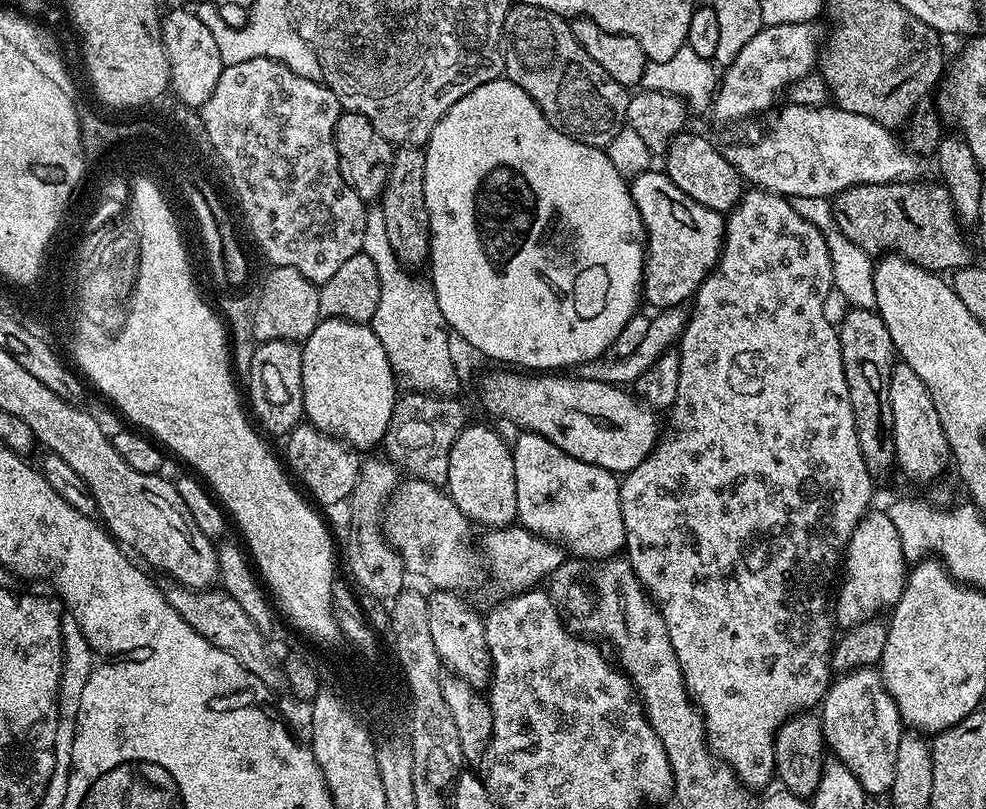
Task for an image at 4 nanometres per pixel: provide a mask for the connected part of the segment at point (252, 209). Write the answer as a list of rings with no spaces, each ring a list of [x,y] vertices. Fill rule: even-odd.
[[[250,58],[250,62],[234,62],[224,66],[222,74],[218,78],[218,86],[214,86],[214,94],[210,94],[208,101],[199,109],[199,114],[210,142],[214,146],[219,146],[220,152],[224,152],[224,160],[228,160],[228,164],[232,164],[236,198],[243,201],[243,223],[244,220],[248,223],[248,228],[252,231],[257,246],[264,251],[269,265],[277,268],[290,266],[294,270],[298,270],[298,274],[310,278],[312,284],[319,286],[325,284],[330,278],[334,278],[334,274],[349,258],[354,258],[354,254],[361,252],[366,234],[368,208],[365,201],[360,200],[358,194],[354,194],[354,190],[350,190],[350,186],[346,186],[346,182],[342,178],[336,149],[336,124],[341,118],[342,109],[340,100],[329,90],[327,84],[319,80],[302,78],[298,74],[294,74],[294,70],[290,70],[284,64],[279,64],[276,60]]]

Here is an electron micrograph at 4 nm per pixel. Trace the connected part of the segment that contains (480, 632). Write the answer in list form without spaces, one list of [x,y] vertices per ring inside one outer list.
[[[443,590],[427,593],[427,623],[430,625],[430,638],[434,638],[434,650],[438,650],[441,665],[453,676],[461,676],[477,690],[487,689],[492,679],[492,655],[486,646],[484,620],[466,601],[463,595]]]

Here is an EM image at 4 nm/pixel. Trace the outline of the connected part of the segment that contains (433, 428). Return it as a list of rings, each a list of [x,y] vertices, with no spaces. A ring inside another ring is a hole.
[[[413,391],[412,396],[401,395],[397,399],[390,426],[382,441],[387,459],[396,465],[401,473],[413,480],[430,482],[437,486],[447,485],[450,470],[450,450],[458,434],[466,426],[464,404],[455,395],[437,396],[427,392]]]

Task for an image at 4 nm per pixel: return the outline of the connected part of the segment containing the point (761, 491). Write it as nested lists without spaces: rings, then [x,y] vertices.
[[[755,186],[749,187],[732,211],[727,213],[720,261],[712,267],[712,272],[696,291],[691,305],[692,312],[690,308],[684,332],[678,341],[678,398],[674,398],[670,409],[672,433],[669,436],[667,433],[652,449],[652,453],[638,462],[634,470],[623,473],[620,480],[622,522],[626,526],[626,559],[666,622],[666,630],[670,634],[688,696],[704,718],[708,747],[723,763],[731,766],[733,774],[749,790],[766,787],[776,776],[776,731],[791,716],[815,709],[828,692],[830,677],[833,675],[834,647],[830,593],[837,583],[850,538],[858,522],[873,507],[874,481],[870,470],[866,470],[862,446],[858,446],[854,406],[850,406],[850,390],[846,386],[846,374],[842,366],[840,333],[837,325],[833,321],[831,324],[824,313],[824,303],[833,292],[830,250],[818,226],[806,222],[806,218],[794,210],[789,197],[780,196],[777,192],[766,192]]]

